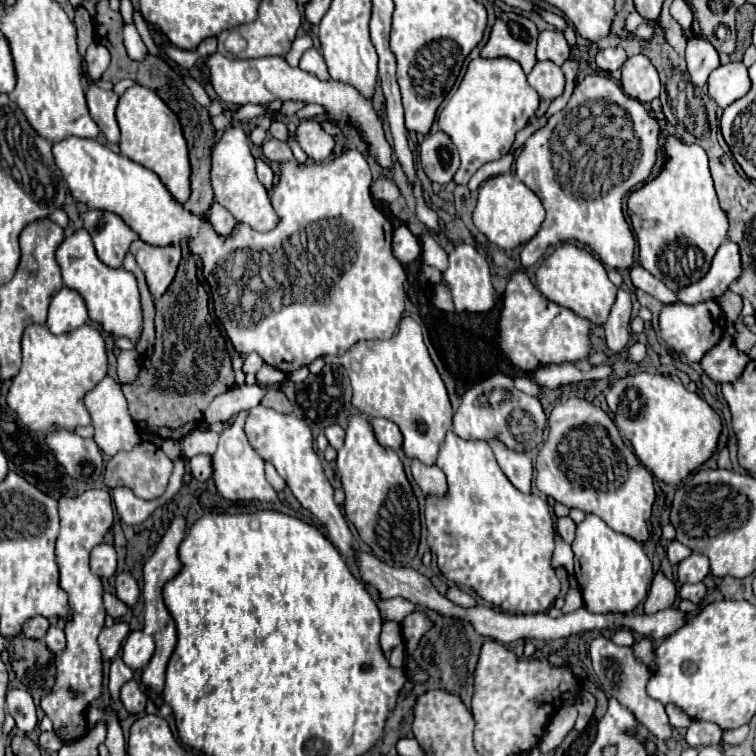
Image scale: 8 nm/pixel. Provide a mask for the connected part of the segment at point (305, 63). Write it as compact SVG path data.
M310 48L304 52L304 56L300 58L300 68L304 68L306 72L312 72L314 76L318 76L320 80L328 80L328 70L326 70L326 62L324 58L318 54L318 50Z

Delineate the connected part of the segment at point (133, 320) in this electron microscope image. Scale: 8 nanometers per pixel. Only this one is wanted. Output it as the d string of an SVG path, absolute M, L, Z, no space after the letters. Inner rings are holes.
M84 228L76 230L74 234L66 236L60 242L60 246L56 248L56 262L62 270L64 286L80 292L80 296L84 298L92 322L98 322L110 334L124 336L130 340L140 338L142 320L140 320L140 292L136 286L136 278L124 268L106 266L96 256L92 238Z

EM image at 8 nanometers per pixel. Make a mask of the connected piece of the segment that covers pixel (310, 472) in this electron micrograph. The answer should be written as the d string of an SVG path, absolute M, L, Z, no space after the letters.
M258 404L256 408L248 410L244 432L248 436L250 446L258 452L258 456L264 462L274 464L278 474L284 476L288 488L294 492L298 502L306 510L310 510L320 522L324 522L332 544L340 550L340 554L344 554L344 558L350 562L352 572L356 574L358 566L356 566L354 538L352 538L352 532L348 528L346 518L342 516L340 508L334 504L334 488L326 480L322 462L320 462L318 454L314 452L314 436L312 436L312 430L308 428L308 424L304 424L304 420L300 420L292 414L280 414L272 408L266 408L266 406Z

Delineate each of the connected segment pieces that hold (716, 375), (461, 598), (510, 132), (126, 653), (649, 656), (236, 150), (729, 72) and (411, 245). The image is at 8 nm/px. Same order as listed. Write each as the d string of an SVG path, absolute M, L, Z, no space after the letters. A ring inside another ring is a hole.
M722 338L720 344L716 344L716 348L704 354L700 366L708 378L712 378L718 384L724 384L734 382L744 372L748 362L748 354L740 352L732 340Z
M448 586L448 590L446 590L446 598L452 600L454 604L464 604L464 606L472 606L472 604L476 604L474 598L472 598L470 594L462 592L458 586Z
M476 58L476 60L470 60L468 70L466 70L456 94L446 102L446 106L442 108L442 112L438 116L440 130L452 138L454 146L460 152L462 164L460 164L454 180L458 184L466 186L468 180L472 178L472 174L480 166L484 166L486 162L498 160L502 154L506 154L512 148L516 132L528 124L528 120L534 116L536 108L538 108L538 92L528 84L526 74L516 60L512 60L512 58L492 58L492 60L490 58Z
M132 630L122 646L122 660L126 666L130 666L132 670L142 670L148 666L148 660L152 658L154 652L154 640L152 636L140 632L140 630Z
M638 640L634 646L634 652L636 652L636 658L640 660L640 662L644 662L644 664L652 664L652 660L654 660L654 646L652 646L652 642L650 640Z
M232 126L212 146L212 190L214 200L222 204L238 222L248 224L260 232L272 230L278 224L278 216L270 204L270 198L256 178L256 160L248 146L248 136L240 126Z
M730 62L716 68L708 80L708 94L720 108L730 106L750 90L748 68L742 62Z
M400 224L400 226L394 230L392 250L394 250L394 256L396 256L402 264L410 264L410 262L414 262L414 260L422 254L420 238L418 238L416 234L412 234L406 224Z

